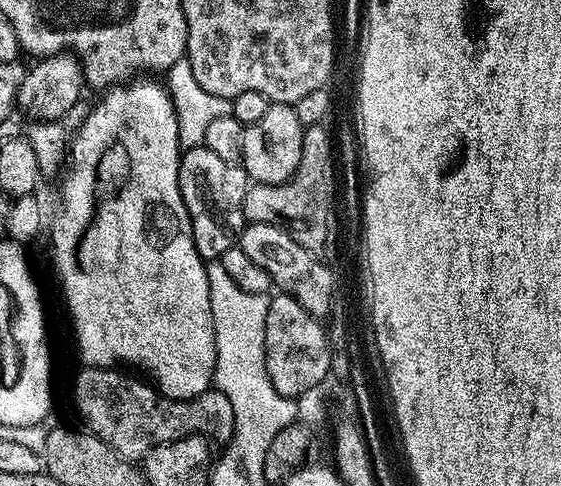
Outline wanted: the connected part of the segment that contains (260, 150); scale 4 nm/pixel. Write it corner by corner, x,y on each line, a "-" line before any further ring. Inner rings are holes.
269,103
266,114
256,124
244,128
242,167
249,181
257,184
281,184
290,179
302,162
305,125
291,104

